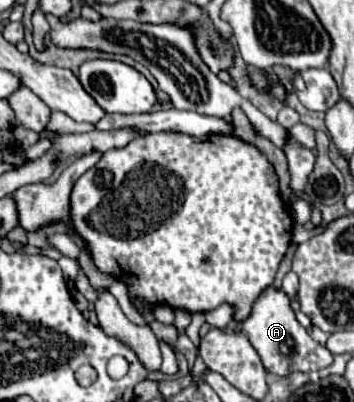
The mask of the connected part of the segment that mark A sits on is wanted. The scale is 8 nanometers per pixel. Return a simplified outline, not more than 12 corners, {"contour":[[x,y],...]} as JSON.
{"contour":[[267,287],[251,317],[227,303],[211,327],[241,329],[267,373],[289,377],[321,347],[299,325],[291,299]]}

